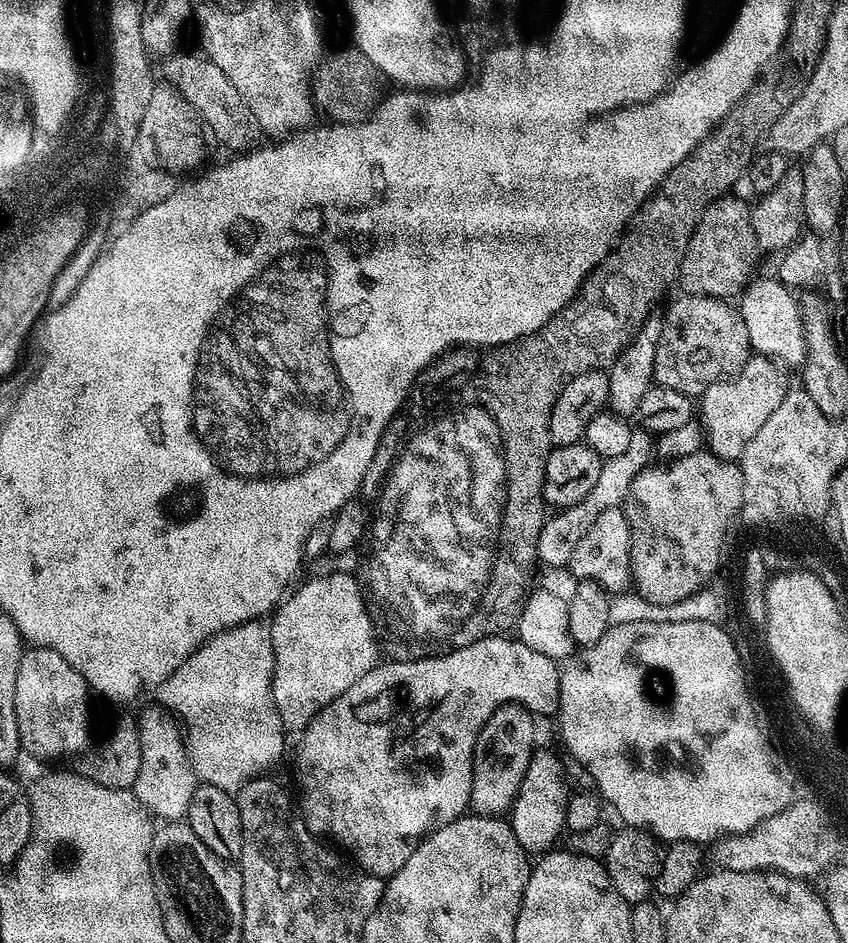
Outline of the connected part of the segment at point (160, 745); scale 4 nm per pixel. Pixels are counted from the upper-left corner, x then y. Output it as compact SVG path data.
M156 706L146 711L143 716L141 714L138 726L142 745L142 763L132 793L153 817L158 816L164 822L181 821L187 815L194 790L198 787L196 775L189 765L183 733L175 719Z

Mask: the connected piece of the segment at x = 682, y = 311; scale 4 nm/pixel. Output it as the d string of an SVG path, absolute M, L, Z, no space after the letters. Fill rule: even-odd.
M680 294L680 297L673 302L668 308L668 313L663 313L662 319L664 325L662 326L662 334L658 338L658 354L654 354L654 374L652 375L653 381L661 388L669 388L670 390L678 390L682 394L699 398L703 396L704 391L711 386L717 384L720 380L727 380L733 376L737 376L746 366L746 362L753 355L753 348L751 346L750 335L746 330L746 323L740 316L739 311L735 307L728 305L731 304L727 299L718 296L689 296L687 294Z

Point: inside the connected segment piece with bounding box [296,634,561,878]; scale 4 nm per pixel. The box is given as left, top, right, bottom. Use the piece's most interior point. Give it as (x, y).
(390, 761)

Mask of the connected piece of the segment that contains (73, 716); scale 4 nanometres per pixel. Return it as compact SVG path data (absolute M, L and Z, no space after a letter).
M28 646L20 653L18 682L14 686L14 710L18 714L20 743L40 756L79 754L89 747L88 683L58 654L58 650Z

